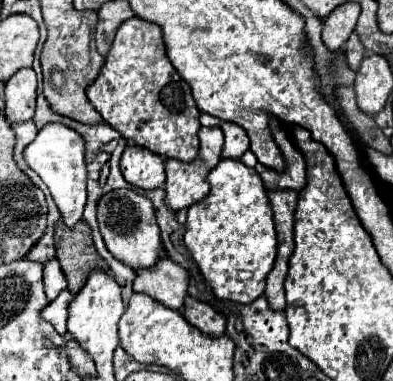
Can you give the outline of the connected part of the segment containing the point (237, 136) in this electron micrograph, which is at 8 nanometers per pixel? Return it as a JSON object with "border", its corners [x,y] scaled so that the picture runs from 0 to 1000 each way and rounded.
{"border":[[[567,320],[562,341],[573,352],[573,383],[567,383],[562,415],[613,415],[634,394],[634,362],[623,341],[613,341],[593,320]]]}

